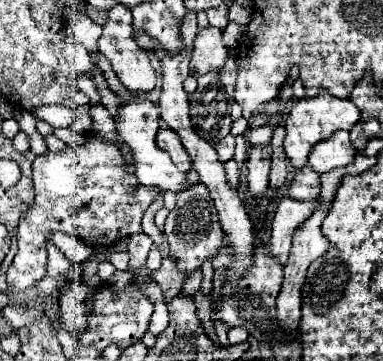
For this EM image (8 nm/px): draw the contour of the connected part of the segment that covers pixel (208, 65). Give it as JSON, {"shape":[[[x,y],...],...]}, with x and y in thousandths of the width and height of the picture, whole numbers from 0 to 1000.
{"shape":[[[543,69],[517,80],[501,163],[496,163],[496,205],[512,219],[548,197],[572,197],[595,152],[590,125],[580,119],[574,80]]]}

